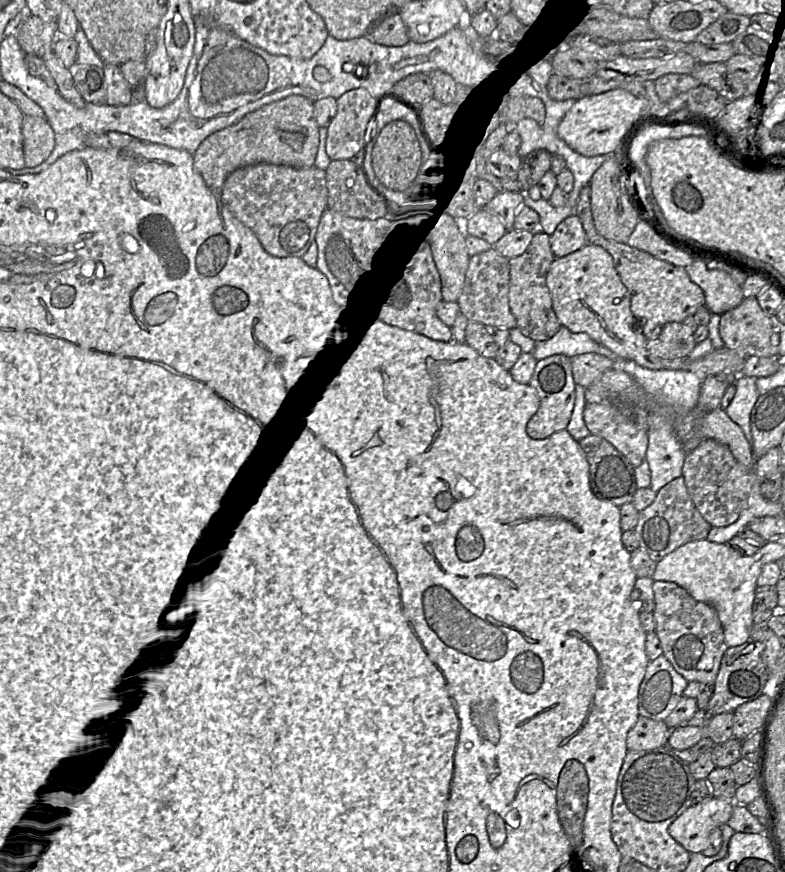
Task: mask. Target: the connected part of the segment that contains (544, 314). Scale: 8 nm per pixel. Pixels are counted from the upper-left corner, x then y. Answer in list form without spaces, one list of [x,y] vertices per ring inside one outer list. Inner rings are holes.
[[[534,233],[527,250],[510,261],[509,307],[516,319],[516,328],[535,342],[552,338],[562,326],[553,309],[546,278],[555,256],[550,246],[550,235]]]

